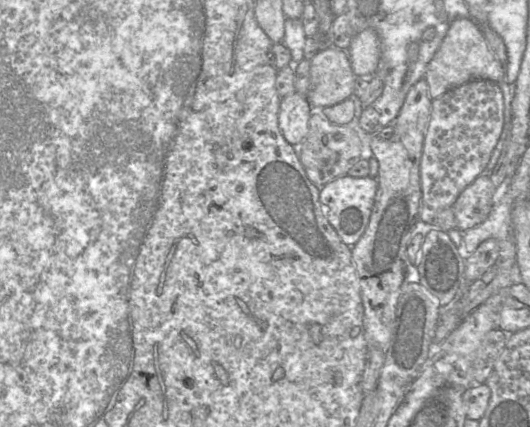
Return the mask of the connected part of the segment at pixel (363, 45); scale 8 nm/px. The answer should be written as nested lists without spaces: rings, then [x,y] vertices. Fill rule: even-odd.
[[[367,28],[352,38],[347,50],[356,77],[371,77],[380,66],[381,45],[374,29]]]

